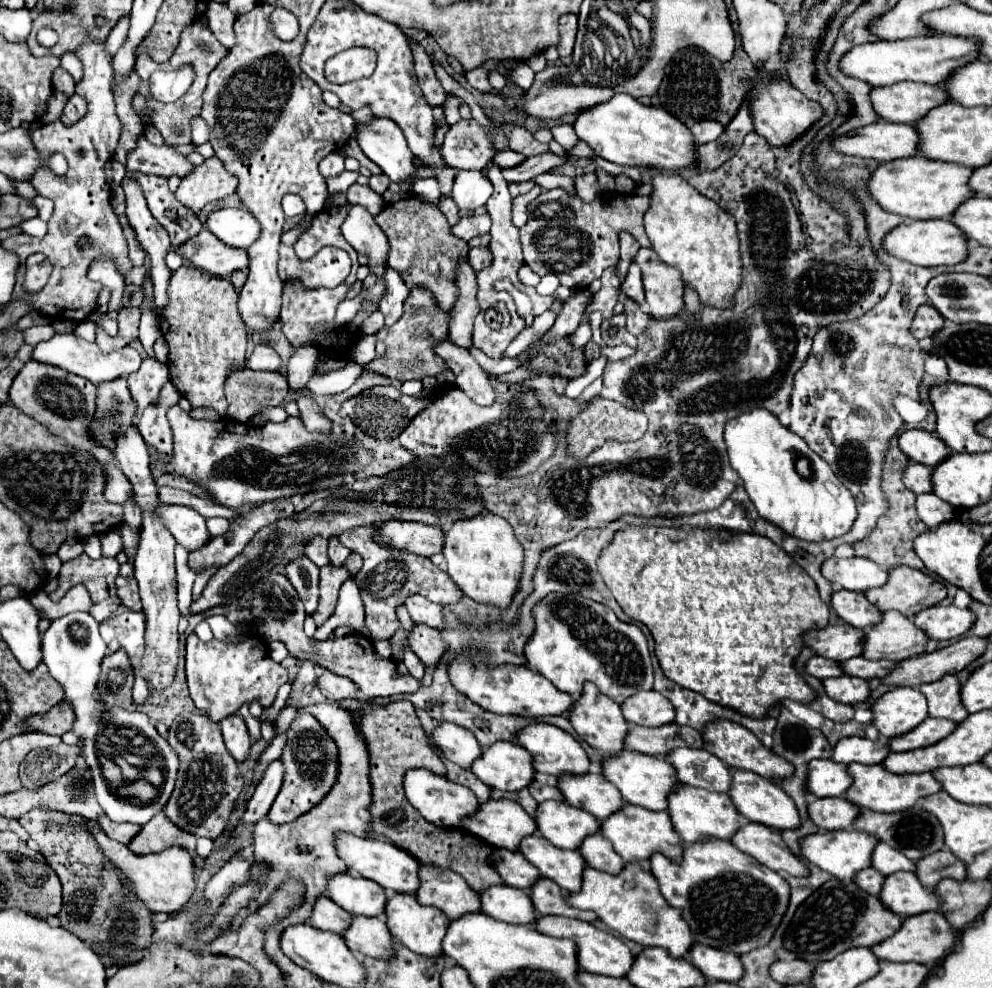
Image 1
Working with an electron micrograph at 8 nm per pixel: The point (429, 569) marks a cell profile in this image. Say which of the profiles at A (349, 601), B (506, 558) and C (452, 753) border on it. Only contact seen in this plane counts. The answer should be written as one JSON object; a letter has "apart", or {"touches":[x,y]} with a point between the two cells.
{"A":{"touches":[361,599]},"B":{"touches":[454,581]},"C":"apart"}

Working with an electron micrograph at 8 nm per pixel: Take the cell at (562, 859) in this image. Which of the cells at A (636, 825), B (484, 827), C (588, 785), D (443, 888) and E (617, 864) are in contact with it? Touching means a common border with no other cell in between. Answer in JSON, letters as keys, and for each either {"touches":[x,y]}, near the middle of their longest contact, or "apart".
{"A":"apart","B":{"touches":[524,838]},"C":"apart","D":"apart","E":{"touches":[583,857]}}

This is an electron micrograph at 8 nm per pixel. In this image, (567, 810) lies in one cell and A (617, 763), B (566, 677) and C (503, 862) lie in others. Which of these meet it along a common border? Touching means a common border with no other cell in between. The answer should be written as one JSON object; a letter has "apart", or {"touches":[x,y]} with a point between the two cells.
{"A":"apart","B":"apart","C":"apart"}

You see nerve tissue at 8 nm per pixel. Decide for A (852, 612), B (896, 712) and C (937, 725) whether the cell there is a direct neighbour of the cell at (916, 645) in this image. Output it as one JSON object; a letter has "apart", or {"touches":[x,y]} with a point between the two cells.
{"A":{"touches":[877,623]},"B":"apart","C":"apart"}

